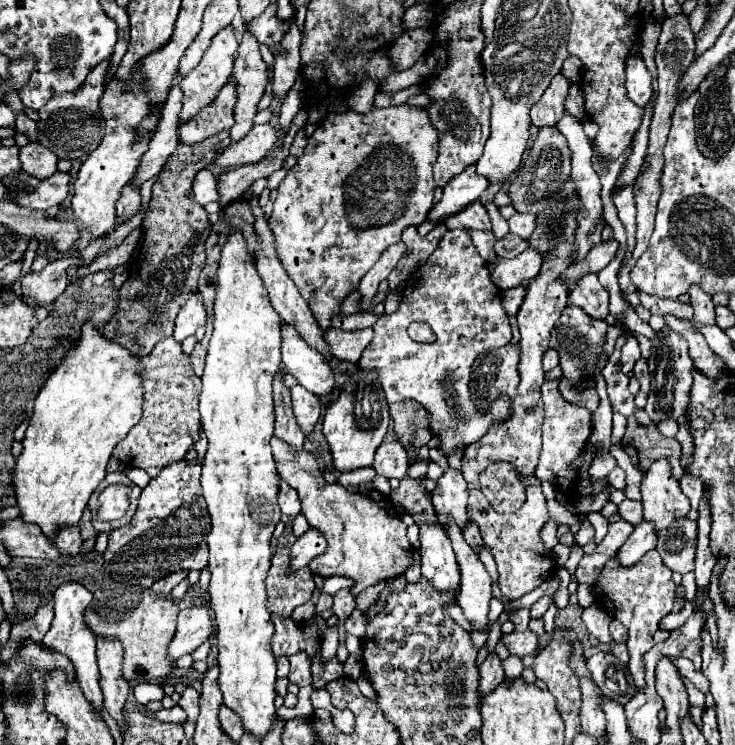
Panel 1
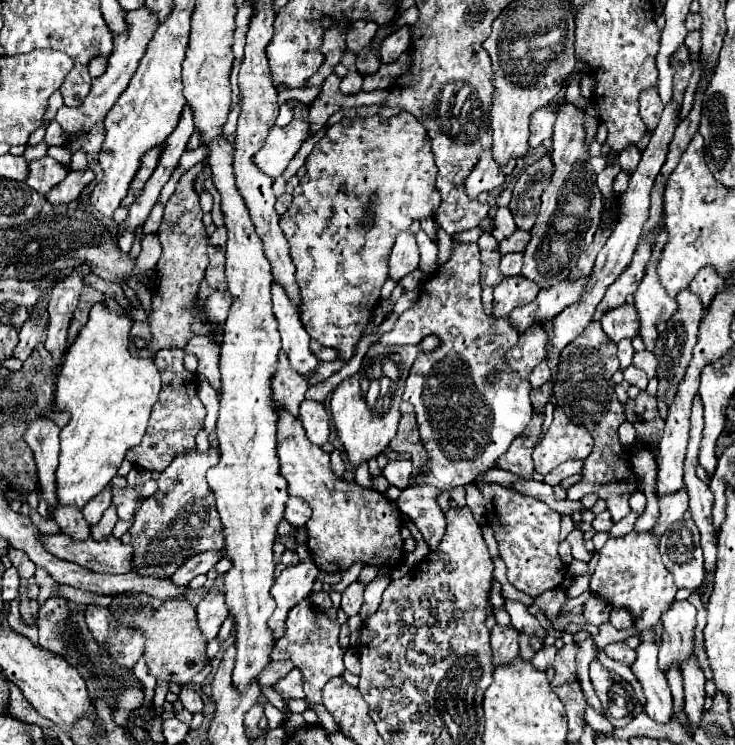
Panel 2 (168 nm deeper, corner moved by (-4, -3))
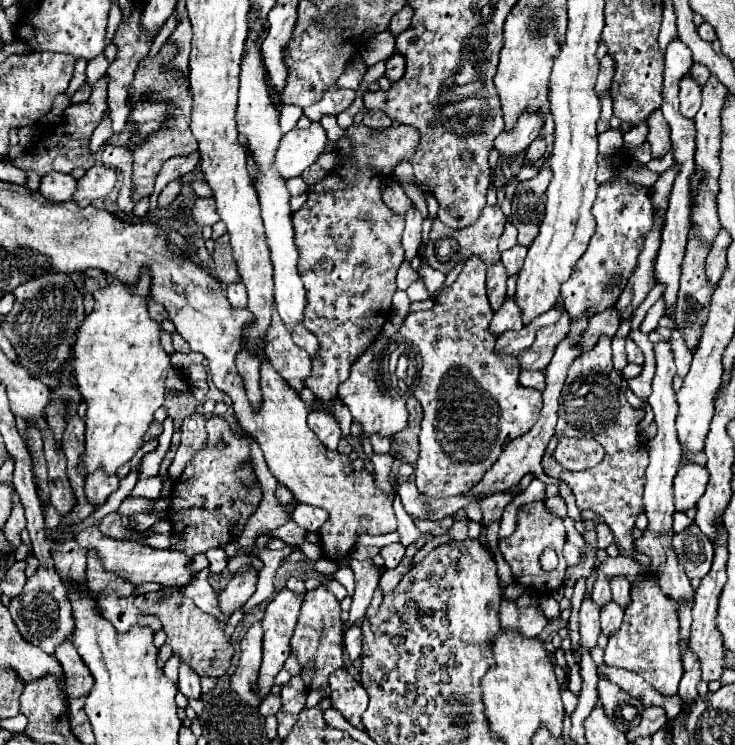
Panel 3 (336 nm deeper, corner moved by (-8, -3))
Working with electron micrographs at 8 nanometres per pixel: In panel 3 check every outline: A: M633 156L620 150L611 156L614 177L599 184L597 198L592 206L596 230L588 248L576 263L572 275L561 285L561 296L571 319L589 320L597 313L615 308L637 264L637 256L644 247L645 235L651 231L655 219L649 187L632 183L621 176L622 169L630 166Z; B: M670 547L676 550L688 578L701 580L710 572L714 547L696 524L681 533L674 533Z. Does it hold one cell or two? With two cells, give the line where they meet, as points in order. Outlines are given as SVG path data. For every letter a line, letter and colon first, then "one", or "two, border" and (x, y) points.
A: one
B: one

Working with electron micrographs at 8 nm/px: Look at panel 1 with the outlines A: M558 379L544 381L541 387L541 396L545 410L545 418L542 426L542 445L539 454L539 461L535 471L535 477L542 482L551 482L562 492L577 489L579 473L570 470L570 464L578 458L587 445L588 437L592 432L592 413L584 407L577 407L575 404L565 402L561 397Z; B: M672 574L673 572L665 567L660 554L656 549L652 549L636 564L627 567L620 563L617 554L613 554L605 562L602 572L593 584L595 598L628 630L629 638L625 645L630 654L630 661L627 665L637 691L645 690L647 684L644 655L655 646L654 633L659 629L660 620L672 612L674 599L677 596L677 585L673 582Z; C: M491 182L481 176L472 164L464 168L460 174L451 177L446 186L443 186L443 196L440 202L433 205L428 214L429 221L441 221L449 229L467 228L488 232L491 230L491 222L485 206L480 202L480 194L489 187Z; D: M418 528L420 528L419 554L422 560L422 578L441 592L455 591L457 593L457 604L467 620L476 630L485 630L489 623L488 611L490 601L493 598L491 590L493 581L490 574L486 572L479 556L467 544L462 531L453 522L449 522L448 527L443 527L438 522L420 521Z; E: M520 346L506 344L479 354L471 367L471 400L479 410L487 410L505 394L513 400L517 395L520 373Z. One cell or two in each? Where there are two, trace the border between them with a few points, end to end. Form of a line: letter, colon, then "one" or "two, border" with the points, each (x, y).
A: one
B: one
C: two, border (479, 199), (475, 199), (457, 212), (451, 213), (443, 221)
D: two, border (445, 527), (444, 530), (451, 543), (460, 575), (457, 591)
E: one

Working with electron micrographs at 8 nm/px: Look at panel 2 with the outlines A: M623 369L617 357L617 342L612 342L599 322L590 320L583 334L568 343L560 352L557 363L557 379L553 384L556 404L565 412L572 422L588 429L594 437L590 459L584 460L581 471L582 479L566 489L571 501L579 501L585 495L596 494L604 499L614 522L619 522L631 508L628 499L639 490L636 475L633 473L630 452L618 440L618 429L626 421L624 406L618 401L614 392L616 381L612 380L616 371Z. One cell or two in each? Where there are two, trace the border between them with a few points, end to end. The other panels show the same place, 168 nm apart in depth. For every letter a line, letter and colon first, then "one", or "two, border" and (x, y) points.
A: one

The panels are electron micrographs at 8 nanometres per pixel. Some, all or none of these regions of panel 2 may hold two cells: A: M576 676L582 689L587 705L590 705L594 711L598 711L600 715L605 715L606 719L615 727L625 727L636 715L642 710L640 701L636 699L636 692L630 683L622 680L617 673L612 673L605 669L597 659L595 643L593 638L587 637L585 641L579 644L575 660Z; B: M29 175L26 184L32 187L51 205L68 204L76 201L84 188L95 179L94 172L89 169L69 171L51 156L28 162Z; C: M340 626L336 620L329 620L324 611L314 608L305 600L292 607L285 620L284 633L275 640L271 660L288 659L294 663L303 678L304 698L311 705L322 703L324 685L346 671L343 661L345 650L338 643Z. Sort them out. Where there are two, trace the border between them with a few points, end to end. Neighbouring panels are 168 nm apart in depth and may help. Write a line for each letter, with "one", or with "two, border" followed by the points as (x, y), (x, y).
A: two, border (596, 658), (588, 665), (588, 675), (592, 688), (605, 714)
B: two, border (68, 169), (65, 177), (44, 194)
C: one

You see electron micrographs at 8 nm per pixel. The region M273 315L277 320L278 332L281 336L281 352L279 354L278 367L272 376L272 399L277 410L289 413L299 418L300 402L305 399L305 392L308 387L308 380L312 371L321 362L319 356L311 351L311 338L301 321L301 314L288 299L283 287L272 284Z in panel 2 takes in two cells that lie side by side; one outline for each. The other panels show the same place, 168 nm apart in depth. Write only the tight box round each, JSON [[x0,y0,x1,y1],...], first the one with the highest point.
[[272,284,321,379],[272,351,308,419]]

